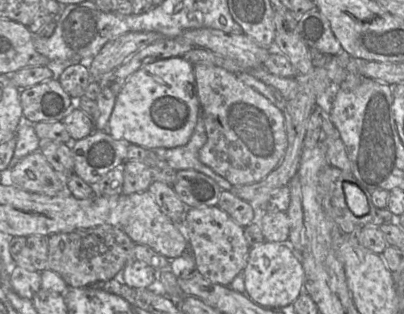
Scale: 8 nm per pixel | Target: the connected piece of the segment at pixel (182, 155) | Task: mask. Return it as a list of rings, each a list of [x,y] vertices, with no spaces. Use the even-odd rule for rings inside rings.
[[[200,114],[190,140],[183,146],[174,148],[156,148],[153,151],[175,171],[195,170],[213,179],[222,190],[234,193],[234,188],[226,179],[204,165],[199,159],[199,151],[207,141],[204,120]]]

